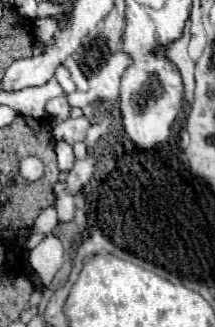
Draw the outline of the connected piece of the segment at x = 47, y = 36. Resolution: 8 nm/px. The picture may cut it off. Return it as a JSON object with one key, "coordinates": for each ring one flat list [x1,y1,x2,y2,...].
{"coordinates":[[55,16,43,18,43,20,35,20,35,38,39,42,43,42,43,44,49,44,57,30,59,30,59,24,57,24]]}

